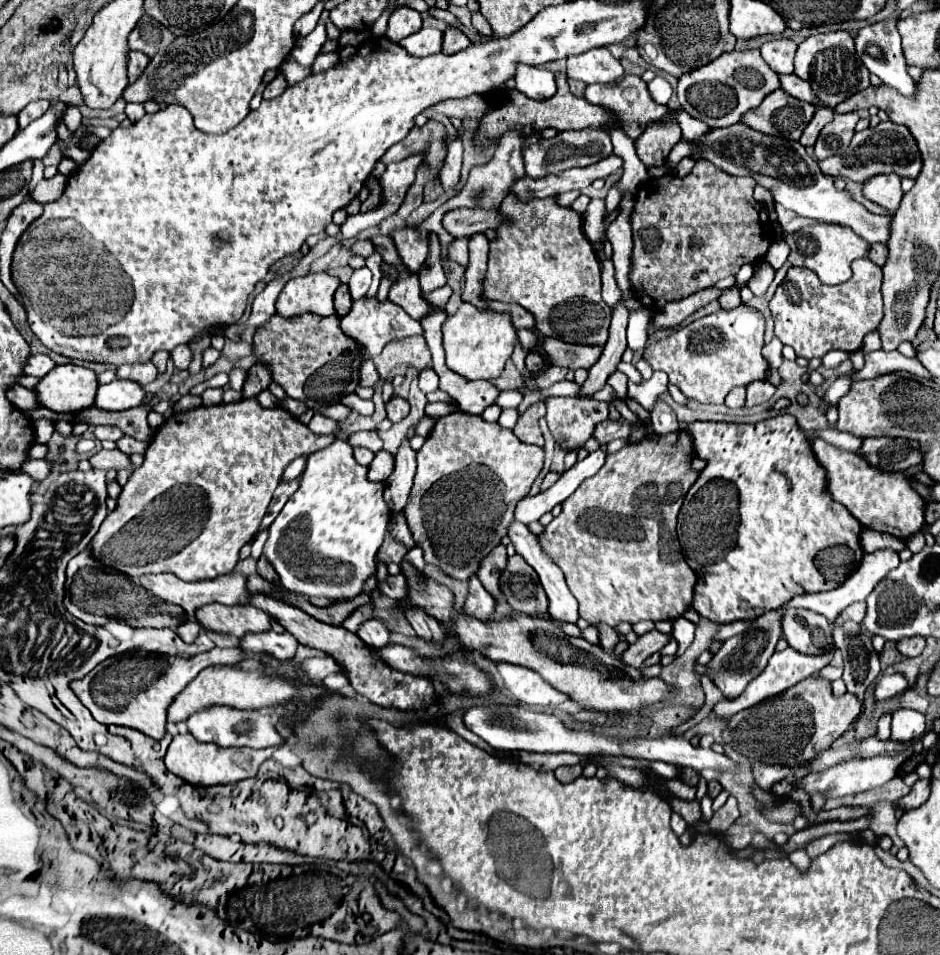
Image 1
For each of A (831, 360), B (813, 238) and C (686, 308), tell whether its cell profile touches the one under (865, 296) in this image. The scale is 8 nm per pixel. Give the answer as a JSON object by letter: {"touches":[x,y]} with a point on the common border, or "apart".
{"A":{"touches":[836,349]},"B":{"touches":[825,282]},"C":"apart"}

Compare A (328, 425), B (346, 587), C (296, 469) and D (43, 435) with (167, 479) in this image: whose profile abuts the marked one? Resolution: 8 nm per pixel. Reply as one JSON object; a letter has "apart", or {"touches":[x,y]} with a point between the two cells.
{"A":{"touches":[319,434]},"B":{"touches":[321,448]},"C":{"touches":[290,463]},"D":"apart"}

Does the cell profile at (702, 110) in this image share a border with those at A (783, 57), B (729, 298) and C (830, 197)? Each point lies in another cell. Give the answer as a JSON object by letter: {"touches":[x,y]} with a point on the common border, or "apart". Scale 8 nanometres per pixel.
{"A":{"touches":[768,64]},"B":"apart","C":{"touches":[726,126]}}

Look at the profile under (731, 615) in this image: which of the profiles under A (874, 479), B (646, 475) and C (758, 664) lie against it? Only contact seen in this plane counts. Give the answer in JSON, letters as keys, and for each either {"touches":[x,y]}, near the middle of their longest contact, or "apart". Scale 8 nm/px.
{"A":{"touches":[828,489]},"B":{"touches":[680,543]},"C":{"touches":[765,612]}}

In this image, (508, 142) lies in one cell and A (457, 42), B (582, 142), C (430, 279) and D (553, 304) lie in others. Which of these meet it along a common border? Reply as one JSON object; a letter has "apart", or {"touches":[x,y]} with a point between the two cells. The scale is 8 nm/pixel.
{"A":"apart","B":{"touches":[523,162]},"C":{"touches":[439,252]},"D":{"touches":[503,198]}}

